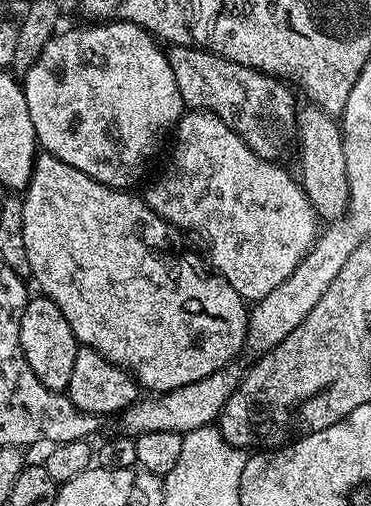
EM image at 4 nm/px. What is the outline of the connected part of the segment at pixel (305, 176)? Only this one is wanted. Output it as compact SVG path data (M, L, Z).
M304 103L297 112L297 136L299 132L299 172L303 193L315 208L316 217L330 222L339 219L347 210L349 182L345 174L345 150L340 125L317 105Z

